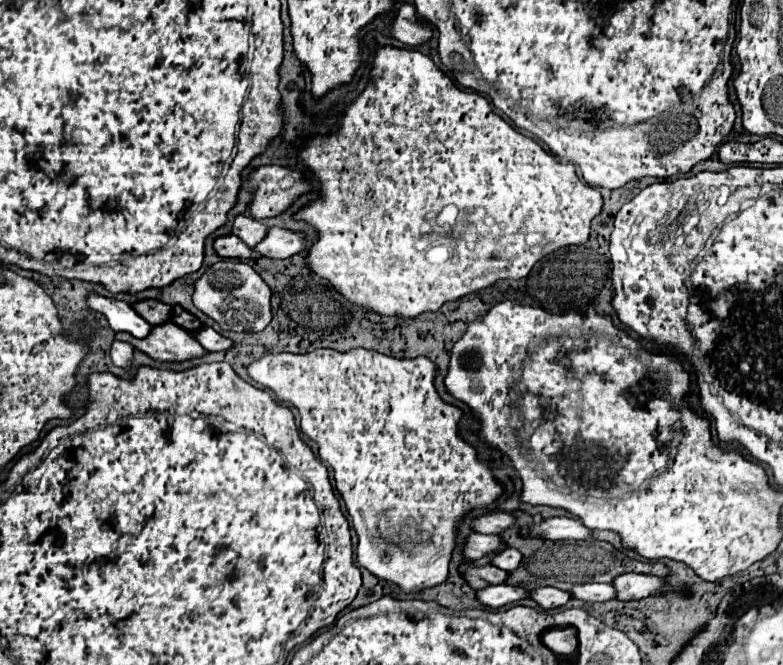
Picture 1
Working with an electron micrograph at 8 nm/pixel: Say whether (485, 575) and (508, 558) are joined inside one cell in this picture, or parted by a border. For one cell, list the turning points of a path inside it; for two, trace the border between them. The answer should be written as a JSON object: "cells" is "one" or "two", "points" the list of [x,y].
{"cells":"two","points":[[491,563],[494,566],[497,566],[498,568],[501,568],[502,570],[511,573]]}

